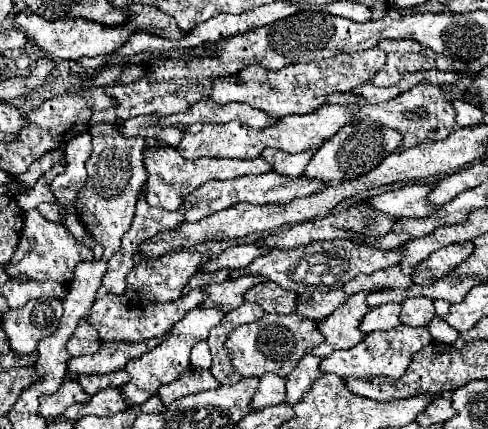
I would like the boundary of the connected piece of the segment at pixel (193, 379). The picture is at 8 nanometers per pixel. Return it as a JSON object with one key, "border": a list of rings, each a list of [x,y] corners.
{"border":[[[190,367],[186,371],[182,371],[182,375],[174,383],[160,387],[158,397],[164,405],[168,405],[174,399],[192,395],[192,393],[200,393],[200,391],[210,391],[210,389],[216,389],[216,387],[220,387],[220,383],[214,379],[214,375],[208,369]]]}

